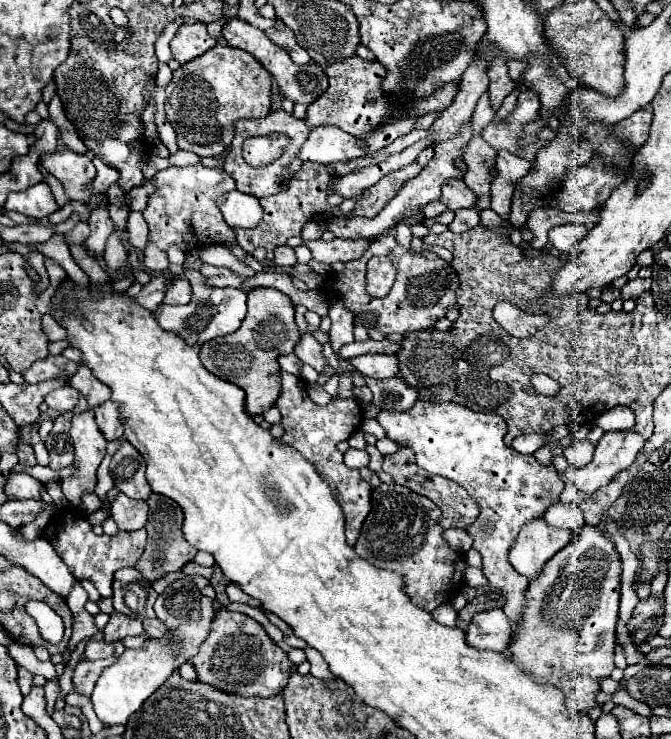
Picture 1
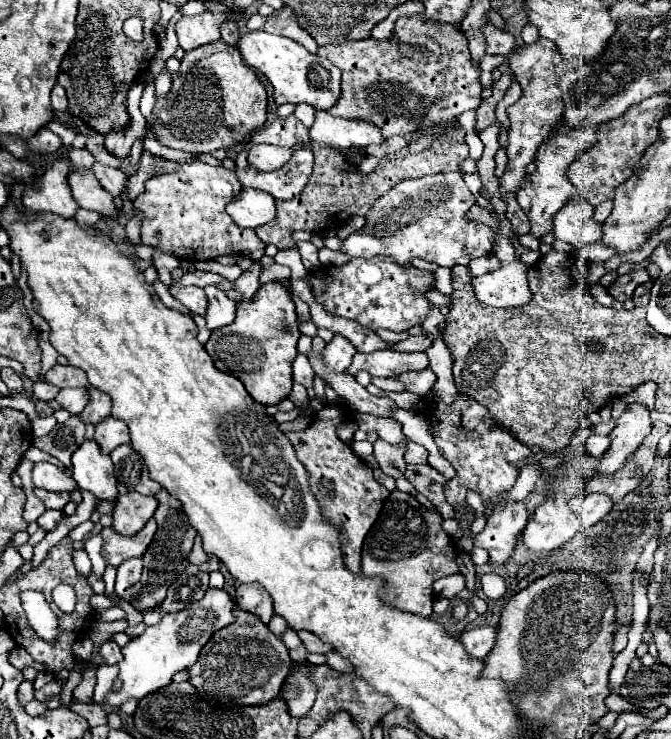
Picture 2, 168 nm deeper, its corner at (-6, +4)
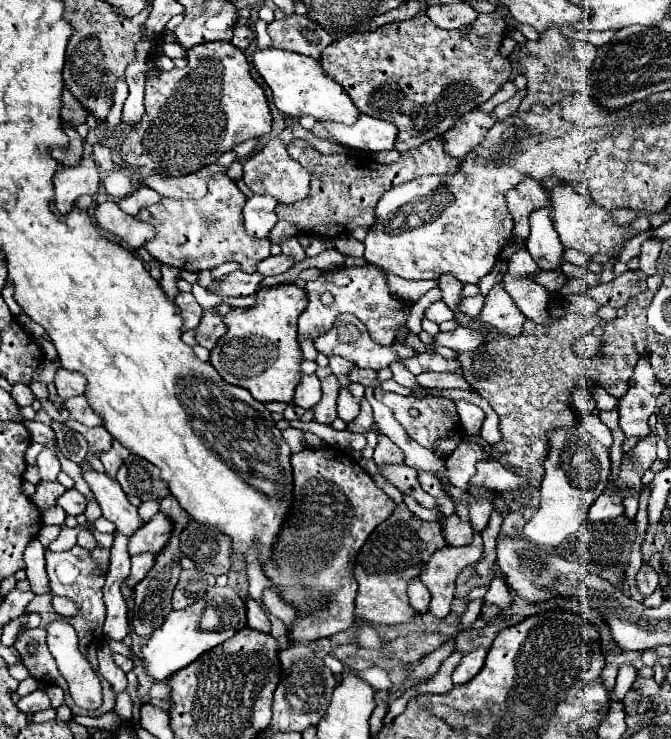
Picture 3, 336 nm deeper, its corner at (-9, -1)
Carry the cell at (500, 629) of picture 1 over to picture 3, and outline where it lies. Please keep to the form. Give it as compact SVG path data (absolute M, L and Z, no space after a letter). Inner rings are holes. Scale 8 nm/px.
M480 647L480 649L476 649L476 651L464 655L462 661L460 661L460 665L458 665L458 667L454 669L454 673L452 673L452 683L454 683L454 685L464 685L464 683L468 683L472 677L476 677L478 671L484 667L486 653L488 653L488 651Z

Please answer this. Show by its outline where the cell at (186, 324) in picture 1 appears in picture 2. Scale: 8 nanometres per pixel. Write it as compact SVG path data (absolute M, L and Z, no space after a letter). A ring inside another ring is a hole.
M255 262L247 272L243 272L235 282L233 282L233 290L241 296L237 302L251 302L259 290L259 264Z

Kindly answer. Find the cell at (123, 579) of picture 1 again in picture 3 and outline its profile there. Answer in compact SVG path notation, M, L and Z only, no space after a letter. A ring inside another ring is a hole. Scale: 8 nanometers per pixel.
M152 553L134 555L134 557L132 557L132 573L130 573L130 577L126 579L128 585L134 587L136 583L140 583L140 581L146 577L146 573L154 567L154 561L156 561L156 555L152 555Z

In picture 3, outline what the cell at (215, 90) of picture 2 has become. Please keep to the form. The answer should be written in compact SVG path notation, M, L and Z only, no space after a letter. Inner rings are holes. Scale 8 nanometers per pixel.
M212 41L190 47L188 65L184 69L174 67L172 71L162 71L160 75L156 73L156 77L146 79L144 107L146 111L142 119L132 125L130 133L120 145L120 157L124 165L138 175L138 183L144 183L144 179L152 173L162 177L190 175L210 163L216 163L222 153L230 151L238 143L268 135L272 127L272 115L264 89L252 79L246 55L226 41Z

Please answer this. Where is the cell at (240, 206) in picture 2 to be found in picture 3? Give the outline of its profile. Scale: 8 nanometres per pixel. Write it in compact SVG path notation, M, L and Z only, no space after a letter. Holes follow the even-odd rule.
M254 195L244 205L244 229L254 239L266 239L276 225L276 213L274 207L278 203L270 199L268 195Z

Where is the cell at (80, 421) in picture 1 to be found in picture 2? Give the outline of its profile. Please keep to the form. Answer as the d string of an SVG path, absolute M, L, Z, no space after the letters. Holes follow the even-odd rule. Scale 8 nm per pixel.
M85 438L73 454L73 478L79 490L93 492L99 500L117 498L117 480L113 476L113 462L109 454L101 452L95 440Z

